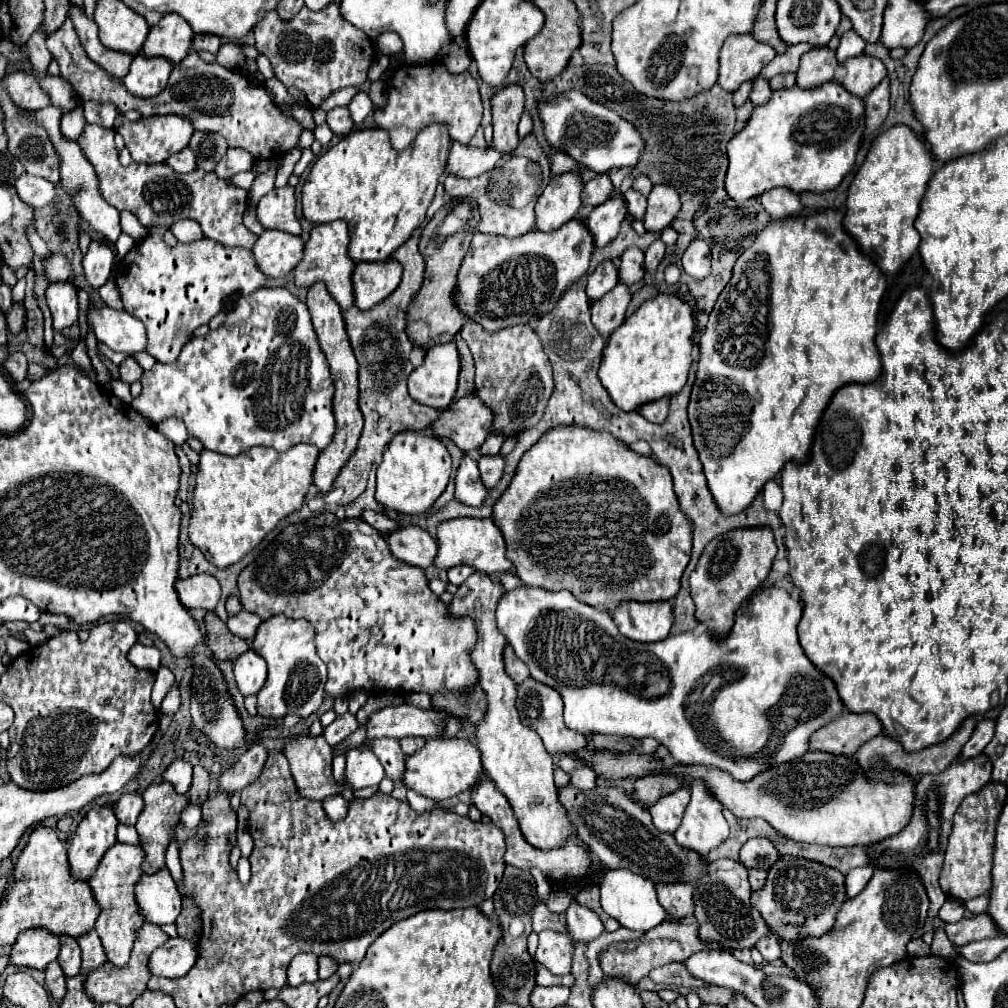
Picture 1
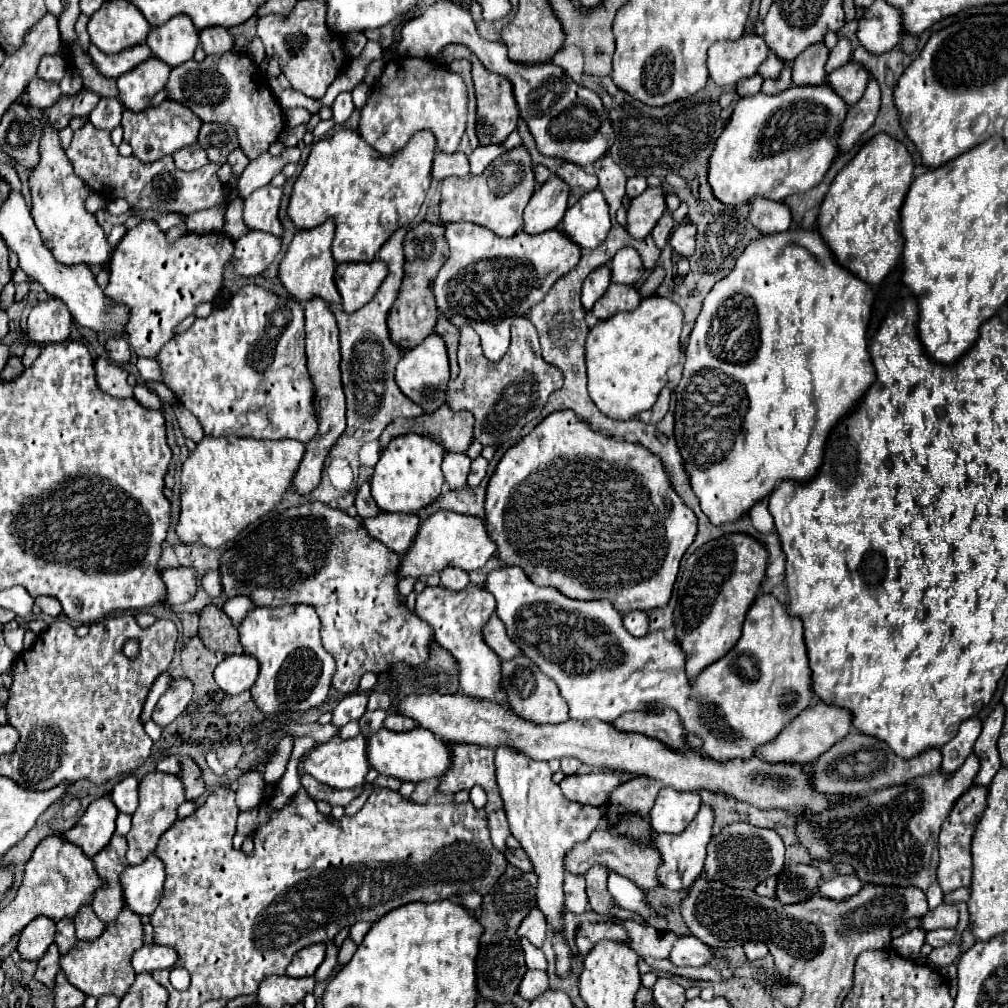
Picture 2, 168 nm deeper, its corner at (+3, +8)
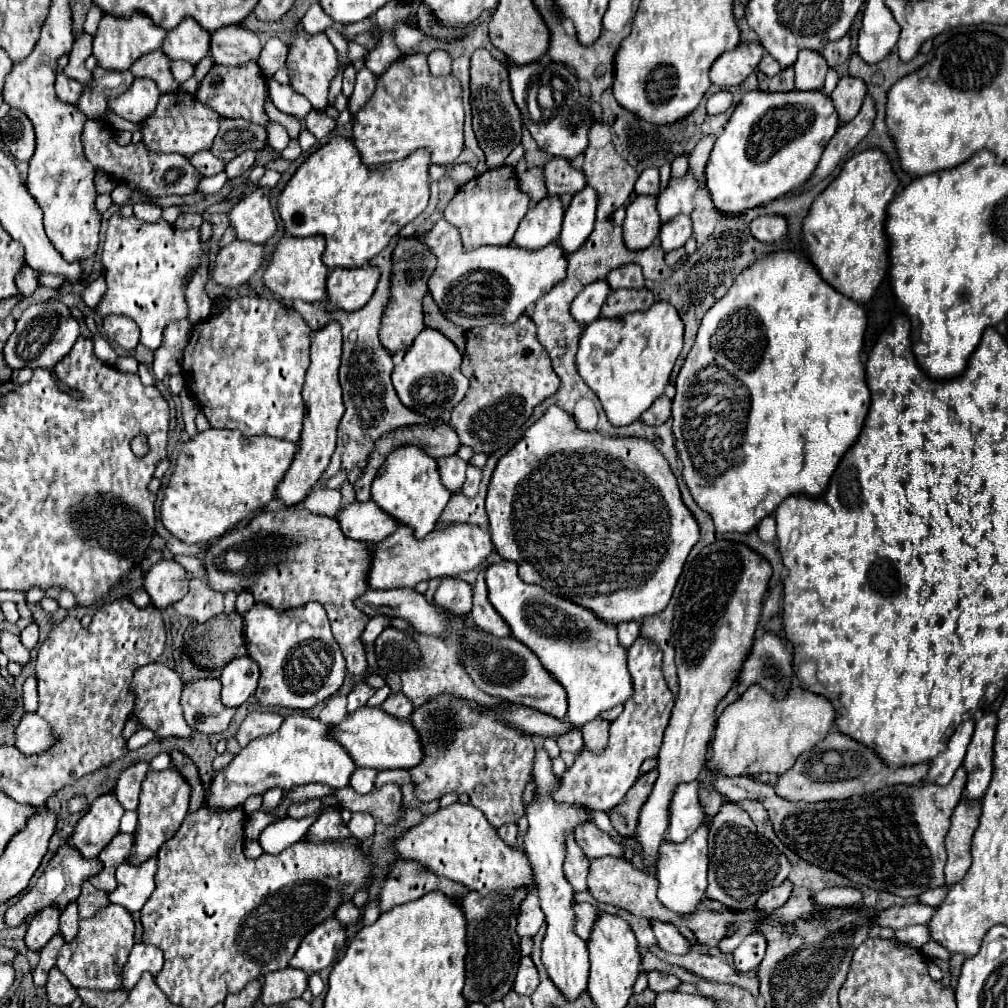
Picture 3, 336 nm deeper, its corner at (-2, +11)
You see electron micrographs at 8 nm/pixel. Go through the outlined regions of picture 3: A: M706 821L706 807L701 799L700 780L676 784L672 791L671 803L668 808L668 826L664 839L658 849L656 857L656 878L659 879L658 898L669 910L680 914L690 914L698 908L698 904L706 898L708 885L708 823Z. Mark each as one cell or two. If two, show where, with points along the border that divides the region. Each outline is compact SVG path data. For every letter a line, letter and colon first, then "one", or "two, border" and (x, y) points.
A: two, border (704, 822), (682, 841), (676, 842), (664, 839)

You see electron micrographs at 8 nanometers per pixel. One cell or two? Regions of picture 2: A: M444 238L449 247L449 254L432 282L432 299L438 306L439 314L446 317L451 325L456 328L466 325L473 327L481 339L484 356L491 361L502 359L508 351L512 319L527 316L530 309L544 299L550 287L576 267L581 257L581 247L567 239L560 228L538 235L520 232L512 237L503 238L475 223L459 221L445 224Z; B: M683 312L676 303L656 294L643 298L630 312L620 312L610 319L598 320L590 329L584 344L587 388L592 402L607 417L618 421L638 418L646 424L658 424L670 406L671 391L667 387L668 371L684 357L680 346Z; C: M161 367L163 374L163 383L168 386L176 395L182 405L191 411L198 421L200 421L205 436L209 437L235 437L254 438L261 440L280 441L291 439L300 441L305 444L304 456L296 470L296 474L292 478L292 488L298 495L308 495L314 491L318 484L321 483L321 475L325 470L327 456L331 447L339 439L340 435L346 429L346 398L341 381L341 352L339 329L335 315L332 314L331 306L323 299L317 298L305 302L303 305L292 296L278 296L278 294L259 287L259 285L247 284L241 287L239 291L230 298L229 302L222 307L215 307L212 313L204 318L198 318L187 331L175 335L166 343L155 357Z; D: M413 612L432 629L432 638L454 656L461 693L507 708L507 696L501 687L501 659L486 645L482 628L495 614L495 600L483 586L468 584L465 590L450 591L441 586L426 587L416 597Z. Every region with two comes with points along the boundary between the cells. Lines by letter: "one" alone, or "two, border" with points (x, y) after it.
A: one
B: two, border (666, 387), (657, 395), (652, 405), (642, 410), (636, 417)
C: two, border (303, 304), (304, 354), (317, 421), (313, 436), (304, 443)
D: one

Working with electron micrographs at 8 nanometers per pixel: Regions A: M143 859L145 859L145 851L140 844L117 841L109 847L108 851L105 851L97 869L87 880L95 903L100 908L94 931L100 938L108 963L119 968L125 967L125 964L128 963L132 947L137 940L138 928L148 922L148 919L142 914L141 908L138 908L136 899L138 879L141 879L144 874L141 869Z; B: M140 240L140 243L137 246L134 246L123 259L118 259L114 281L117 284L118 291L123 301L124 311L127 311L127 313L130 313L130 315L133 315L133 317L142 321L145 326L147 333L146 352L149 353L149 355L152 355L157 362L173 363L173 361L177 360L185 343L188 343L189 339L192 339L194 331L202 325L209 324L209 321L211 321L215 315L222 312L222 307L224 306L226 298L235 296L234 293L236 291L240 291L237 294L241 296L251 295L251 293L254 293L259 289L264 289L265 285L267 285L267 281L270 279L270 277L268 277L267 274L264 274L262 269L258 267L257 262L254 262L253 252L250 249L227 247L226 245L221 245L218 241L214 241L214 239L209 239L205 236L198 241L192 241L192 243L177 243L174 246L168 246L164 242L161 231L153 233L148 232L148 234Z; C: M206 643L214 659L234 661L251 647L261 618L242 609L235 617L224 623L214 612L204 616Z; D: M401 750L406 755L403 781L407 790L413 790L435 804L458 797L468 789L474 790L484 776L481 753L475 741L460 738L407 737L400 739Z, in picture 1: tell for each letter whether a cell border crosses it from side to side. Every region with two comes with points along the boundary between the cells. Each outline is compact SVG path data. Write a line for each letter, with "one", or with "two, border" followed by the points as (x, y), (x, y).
A: one
B: one
C: two, border (226, 623), (226, 626), (232, 632), (250, 643)
D: two, border (427, 739), (422, 746), (406, 756)

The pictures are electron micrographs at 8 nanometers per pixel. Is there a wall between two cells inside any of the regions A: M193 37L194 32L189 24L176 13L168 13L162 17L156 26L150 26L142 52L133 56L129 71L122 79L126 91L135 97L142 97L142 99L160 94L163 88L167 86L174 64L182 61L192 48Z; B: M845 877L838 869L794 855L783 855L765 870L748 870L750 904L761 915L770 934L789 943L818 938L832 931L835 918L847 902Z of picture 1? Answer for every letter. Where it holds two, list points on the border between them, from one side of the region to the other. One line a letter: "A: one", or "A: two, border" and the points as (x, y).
A: two, border (141, 53), (149, 57), (164, 56), (173, 64)
B: two, border (767, 872), (763, 885), (759, 889), (751, 891)

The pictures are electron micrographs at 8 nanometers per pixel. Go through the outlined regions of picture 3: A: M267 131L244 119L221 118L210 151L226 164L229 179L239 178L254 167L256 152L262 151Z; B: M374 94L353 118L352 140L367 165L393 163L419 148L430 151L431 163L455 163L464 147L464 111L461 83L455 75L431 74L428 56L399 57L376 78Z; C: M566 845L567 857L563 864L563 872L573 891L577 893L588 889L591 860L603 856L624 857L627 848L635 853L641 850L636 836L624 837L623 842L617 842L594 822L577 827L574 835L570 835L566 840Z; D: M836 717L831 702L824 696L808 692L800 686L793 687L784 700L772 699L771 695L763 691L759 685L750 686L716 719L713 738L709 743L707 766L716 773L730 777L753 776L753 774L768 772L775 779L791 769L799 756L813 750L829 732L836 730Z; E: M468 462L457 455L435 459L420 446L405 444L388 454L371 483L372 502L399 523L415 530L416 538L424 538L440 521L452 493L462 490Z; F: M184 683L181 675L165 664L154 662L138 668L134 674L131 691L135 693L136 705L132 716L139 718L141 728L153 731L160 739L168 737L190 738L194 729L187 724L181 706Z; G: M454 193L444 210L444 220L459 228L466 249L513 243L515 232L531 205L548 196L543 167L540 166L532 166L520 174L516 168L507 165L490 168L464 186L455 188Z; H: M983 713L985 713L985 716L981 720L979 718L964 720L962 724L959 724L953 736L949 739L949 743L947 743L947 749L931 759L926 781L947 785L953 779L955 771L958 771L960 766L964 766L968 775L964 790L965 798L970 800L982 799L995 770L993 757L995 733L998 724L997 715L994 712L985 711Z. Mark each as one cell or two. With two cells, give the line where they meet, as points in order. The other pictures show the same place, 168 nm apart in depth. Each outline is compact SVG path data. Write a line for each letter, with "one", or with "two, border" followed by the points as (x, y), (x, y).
A: two, border (255, 153), (250, 149), (246, 149), (226, 164)
B: one
C: two, border (574, 835), (574, 842), (590, 860)
D: one
E: two, border (436, 459), (440, 482), (451, 493)
F: one
G: two, border (519, 174), (518, 184), (533, 203)
H: two, border (975, 719), (974, 730), (966, 748), (962, 765)

